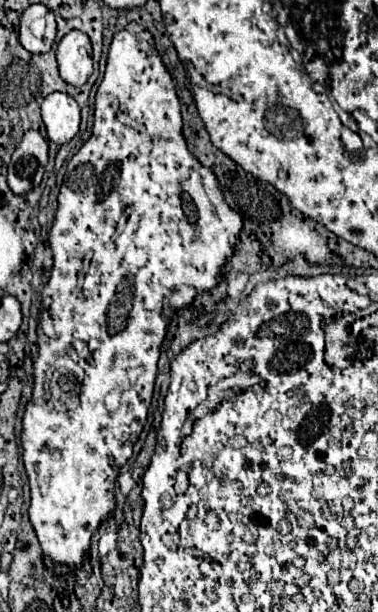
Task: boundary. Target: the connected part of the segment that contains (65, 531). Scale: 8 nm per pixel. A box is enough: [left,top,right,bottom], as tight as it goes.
[22,29,242,571]

